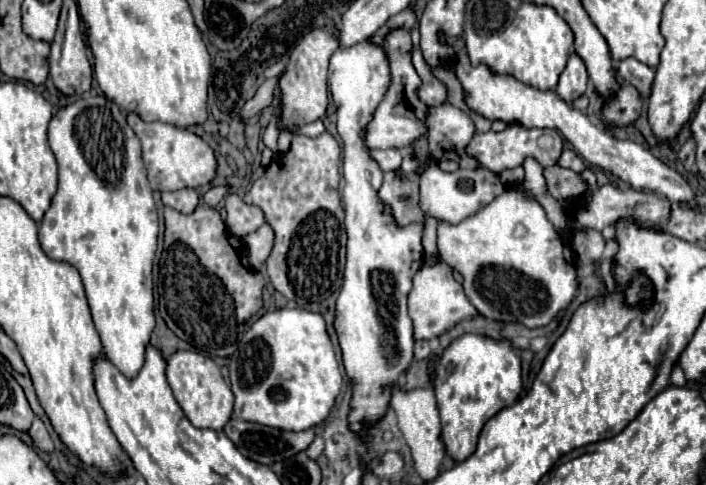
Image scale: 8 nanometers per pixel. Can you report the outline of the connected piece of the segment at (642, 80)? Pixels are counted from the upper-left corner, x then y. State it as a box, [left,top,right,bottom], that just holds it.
[616,58,654,94]

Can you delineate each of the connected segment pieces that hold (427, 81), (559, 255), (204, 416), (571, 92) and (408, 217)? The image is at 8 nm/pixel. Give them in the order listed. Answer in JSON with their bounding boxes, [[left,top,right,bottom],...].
[[410,28,446,106],[436,188,578,328],[166,352,234,430],[558,54,588,102],[378,170,424,226]]

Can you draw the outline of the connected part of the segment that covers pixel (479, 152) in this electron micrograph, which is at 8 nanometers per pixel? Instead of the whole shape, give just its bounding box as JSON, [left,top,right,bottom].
[466,126,564,174]

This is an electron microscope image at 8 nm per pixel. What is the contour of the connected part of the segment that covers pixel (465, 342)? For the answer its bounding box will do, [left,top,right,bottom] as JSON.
[428,334,522,460]

